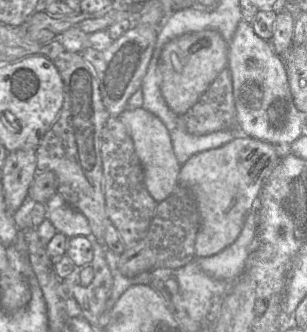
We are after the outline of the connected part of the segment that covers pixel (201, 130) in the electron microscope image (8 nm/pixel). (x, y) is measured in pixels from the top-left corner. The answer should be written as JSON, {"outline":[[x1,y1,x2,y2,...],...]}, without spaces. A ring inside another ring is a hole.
{"outline":[[224,68,198,101,179,117,181,117,183,128,193,135,238,130,229,68]]}

